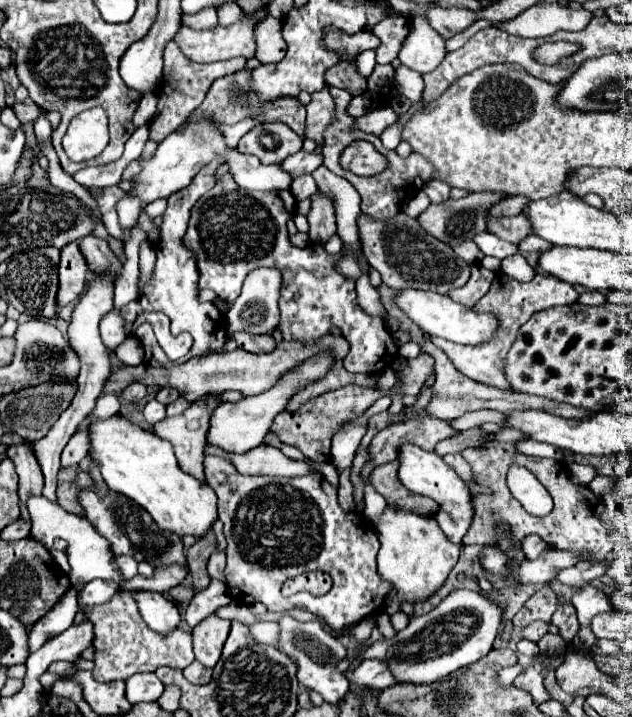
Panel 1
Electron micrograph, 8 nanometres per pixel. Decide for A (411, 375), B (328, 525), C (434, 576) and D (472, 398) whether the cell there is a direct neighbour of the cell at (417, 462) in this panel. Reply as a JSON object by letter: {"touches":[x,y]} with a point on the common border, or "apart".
{"A":"apart","B":"apart","C":{"touches":[443,532]},"D":"apart"}

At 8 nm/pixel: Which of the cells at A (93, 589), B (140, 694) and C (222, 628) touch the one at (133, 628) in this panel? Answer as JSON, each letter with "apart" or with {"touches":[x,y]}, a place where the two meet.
{"A":{"touches":[103,603]},"B":{"touches":[138,672]},"C":{"touches":[192,646]}}

